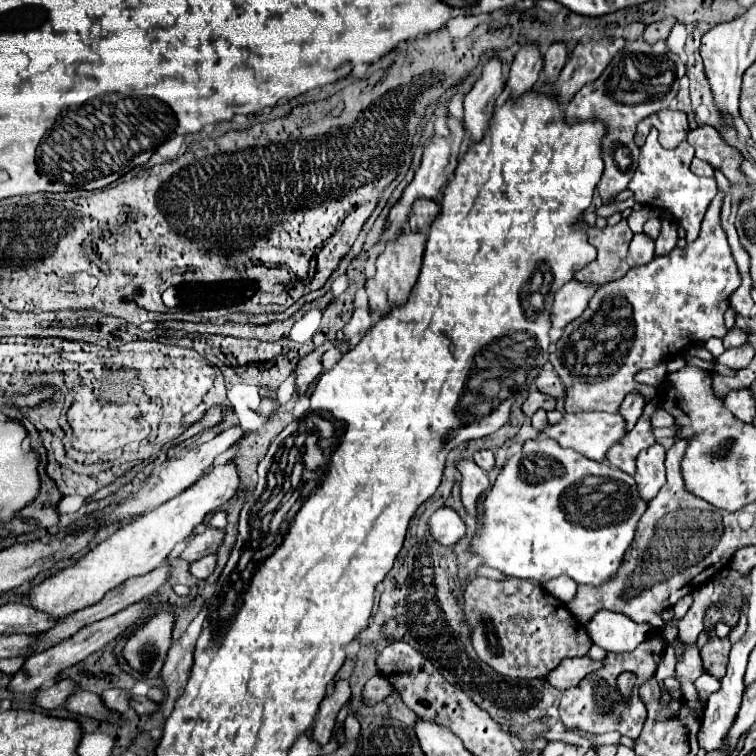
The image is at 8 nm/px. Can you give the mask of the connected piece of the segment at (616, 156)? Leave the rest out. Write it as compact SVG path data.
M642 39L626 43L626 47L610 61L604 73L582 87L566 109L566 121L582 123L586 119L598 119L606 125L606 135L600 143L600 155L604 161L604 175L598 181L598 193L604 205L612 205L620 191L624 191L636 173L640 149L634 145L636 125L670 105L678 93L678 79L686 73L684 63L672 55L664 43L648 45Z

